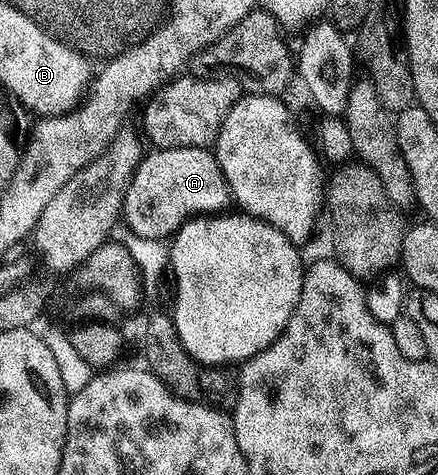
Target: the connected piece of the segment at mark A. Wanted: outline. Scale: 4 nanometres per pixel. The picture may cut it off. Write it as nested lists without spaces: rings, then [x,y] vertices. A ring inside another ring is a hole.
[[[158,148],[146,151],[141,161],[137,163],[137,168],[133,171],[128,186],[125,187],[125,196],[121,202],[121,216],[123,224],[126,224],[124,227],[139,238],[165,242],[193,217],[220,213],[230,207],[228,204],[231,204],[231,197],[225,175],[216,155],[209,148]]]

